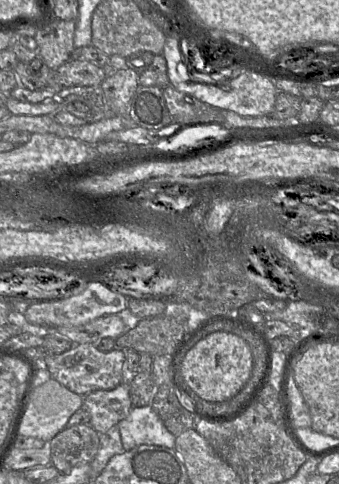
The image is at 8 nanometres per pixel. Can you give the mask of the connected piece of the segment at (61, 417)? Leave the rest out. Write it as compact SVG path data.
M51 378L31 389L23 411L19 435L50 442L66 428L70 417L82 406L82 396Z

